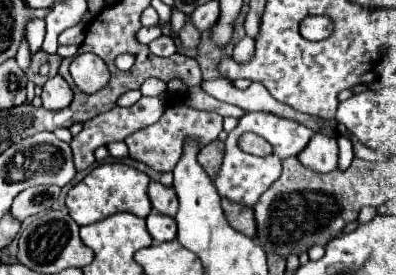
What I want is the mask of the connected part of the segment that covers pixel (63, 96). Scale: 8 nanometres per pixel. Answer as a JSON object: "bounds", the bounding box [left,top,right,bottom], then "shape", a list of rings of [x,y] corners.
{"bounds":[42,75,72,111],"shape":[[[56,75],[50,77],[44,87],[42,87],[42,107],[50,109],[50,111],[60,111],[64,107],[68,107],[72,101],[72,91],[68,87],[68,83]]]}

